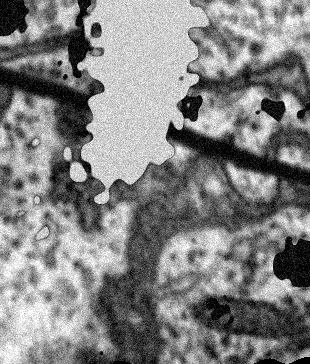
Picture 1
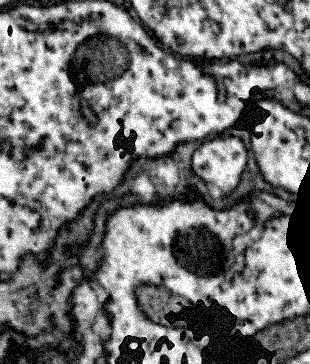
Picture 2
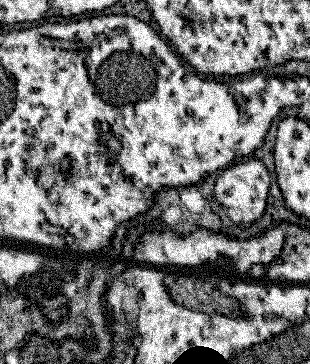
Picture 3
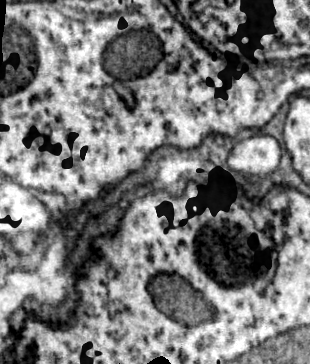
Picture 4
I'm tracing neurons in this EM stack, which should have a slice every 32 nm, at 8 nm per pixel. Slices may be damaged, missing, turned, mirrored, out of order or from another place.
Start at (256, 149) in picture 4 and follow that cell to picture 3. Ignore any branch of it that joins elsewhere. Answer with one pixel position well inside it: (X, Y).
(244, 187)

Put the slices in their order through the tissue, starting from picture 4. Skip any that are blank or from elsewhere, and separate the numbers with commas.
4, 2, 3, 1

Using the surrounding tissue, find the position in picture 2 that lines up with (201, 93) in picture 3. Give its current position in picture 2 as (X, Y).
(177, 71)

